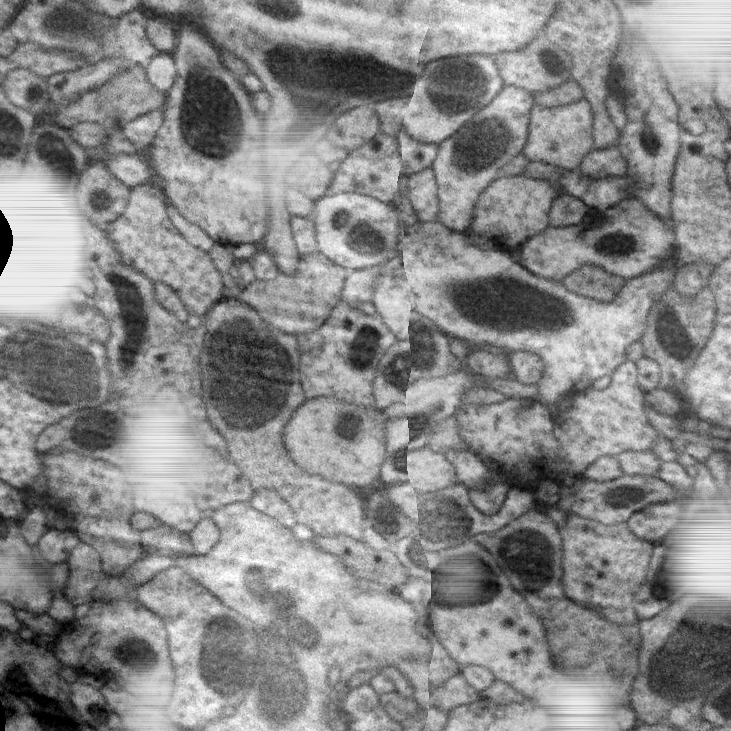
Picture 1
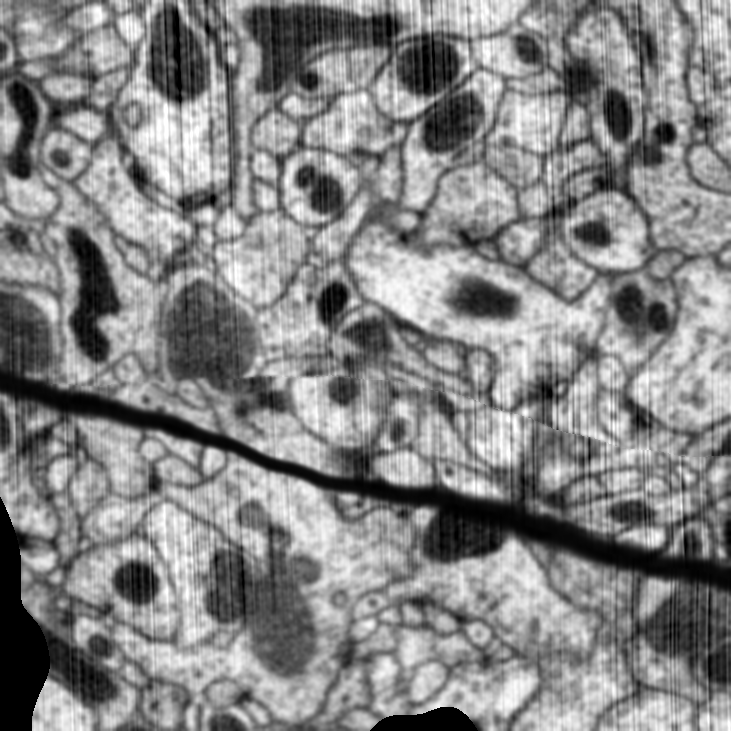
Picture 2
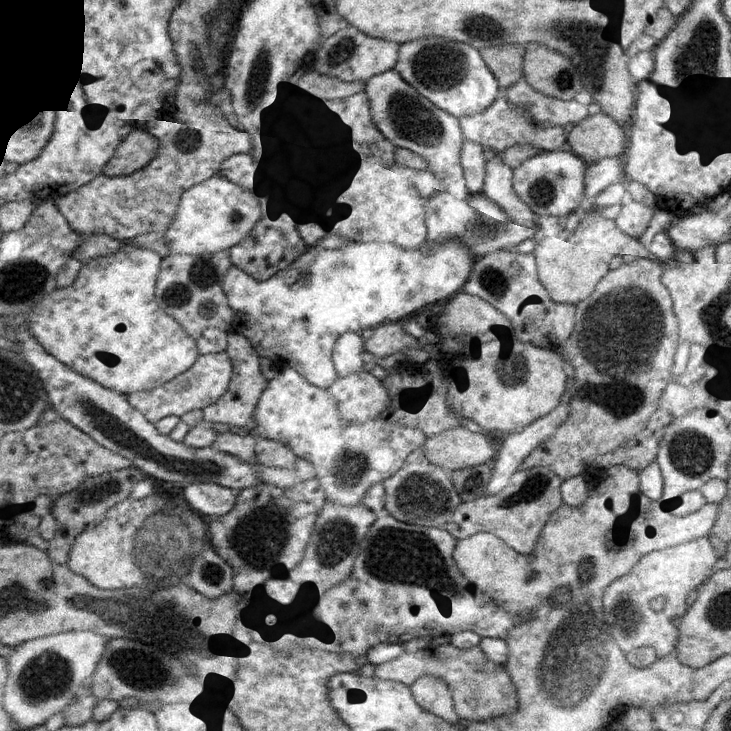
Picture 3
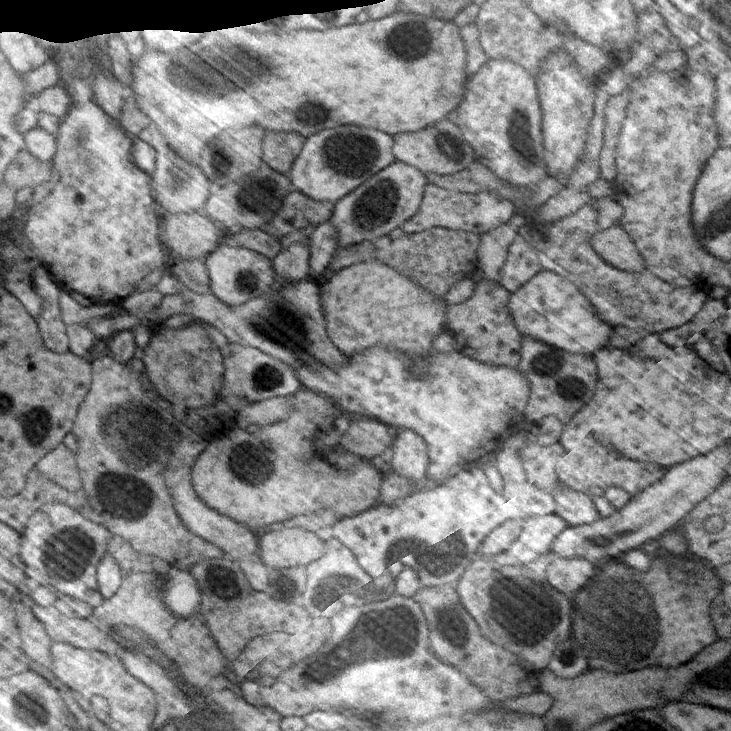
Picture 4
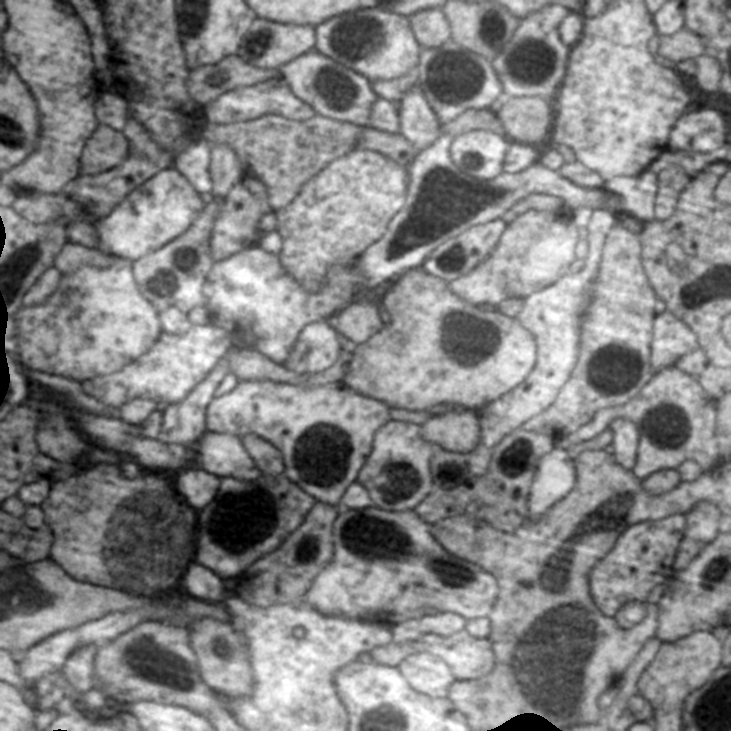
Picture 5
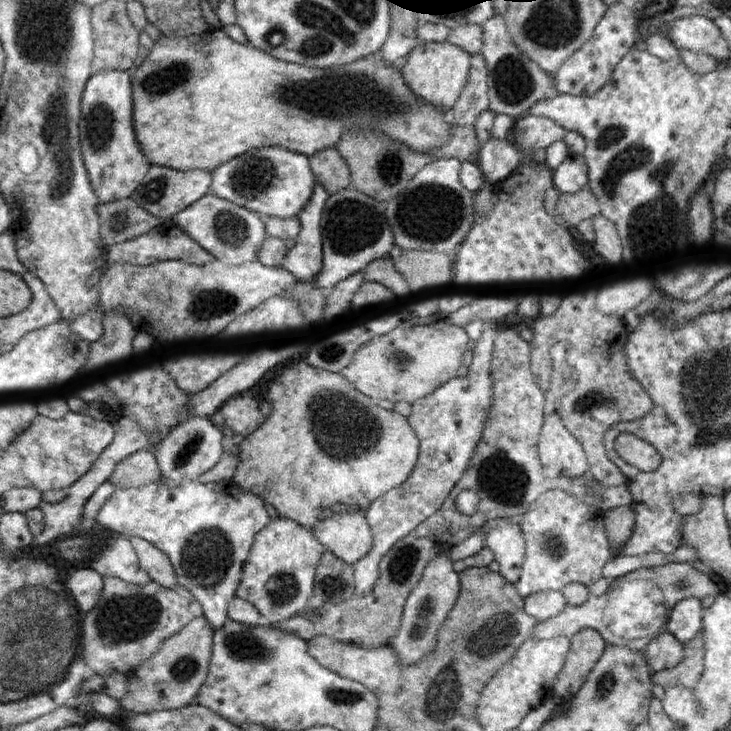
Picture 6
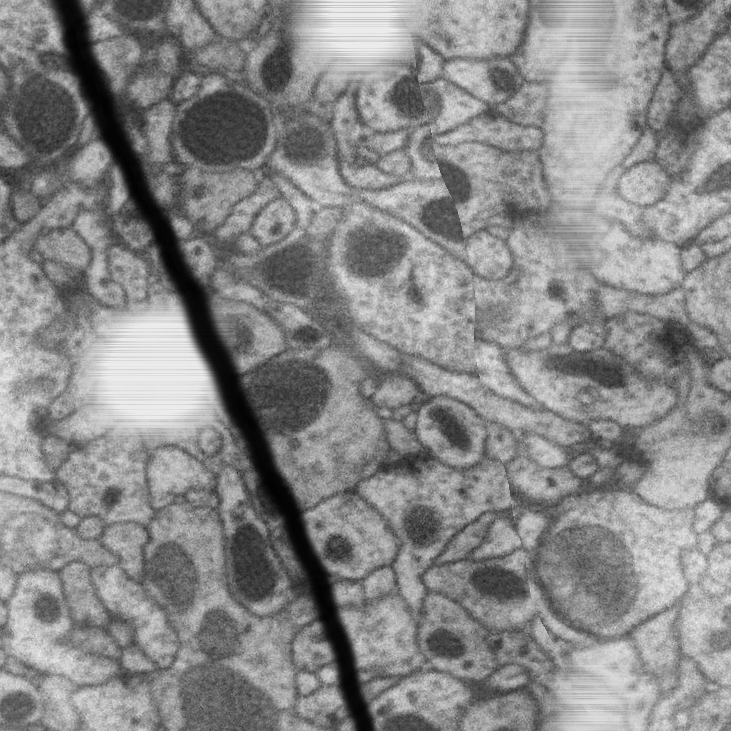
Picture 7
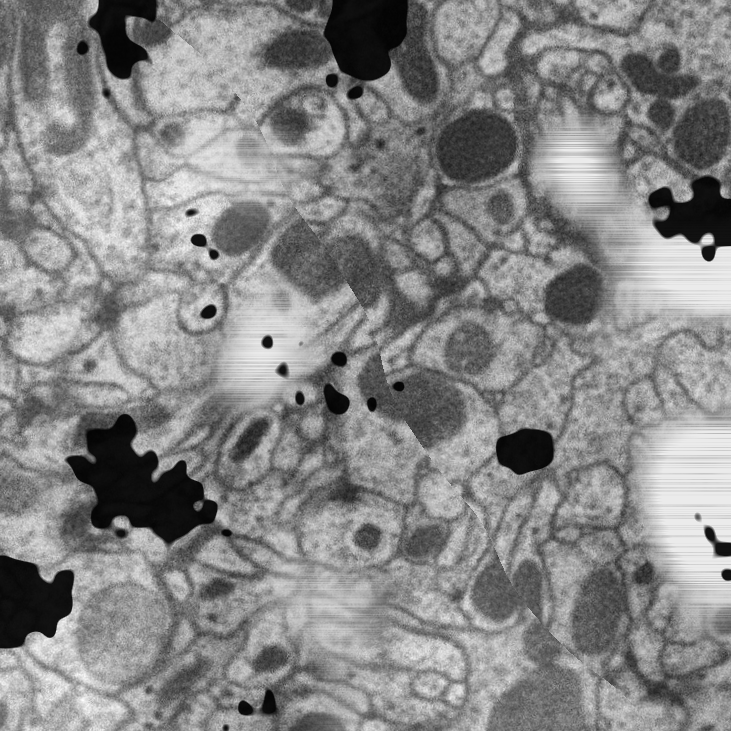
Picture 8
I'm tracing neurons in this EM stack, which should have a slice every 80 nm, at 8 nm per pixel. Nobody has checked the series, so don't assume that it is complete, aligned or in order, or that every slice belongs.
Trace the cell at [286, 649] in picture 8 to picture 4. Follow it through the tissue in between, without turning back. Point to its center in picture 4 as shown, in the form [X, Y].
[455, 638]

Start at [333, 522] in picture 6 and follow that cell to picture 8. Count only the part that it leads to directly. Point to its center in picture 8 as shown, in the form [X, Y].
[441, 495]

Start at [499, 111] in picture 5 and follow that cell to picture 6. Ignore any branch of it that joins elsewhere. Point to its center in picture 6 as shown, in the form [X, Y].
[428, 275]

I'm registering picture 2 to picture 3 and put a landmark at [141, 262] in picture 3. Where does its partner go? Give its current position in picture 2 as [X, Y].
[689, 284]

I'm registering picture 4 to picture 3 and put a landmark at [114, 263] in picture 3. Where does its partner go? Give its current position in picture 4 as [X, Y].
[643, 355]

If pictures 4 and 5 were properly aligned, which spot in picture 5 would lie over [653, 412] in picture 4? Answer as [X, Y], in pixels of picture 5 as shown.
[99, 330]

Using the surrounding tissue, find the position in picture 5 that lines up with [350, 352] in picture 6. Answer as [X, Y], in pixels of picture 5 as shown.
[465, 257]

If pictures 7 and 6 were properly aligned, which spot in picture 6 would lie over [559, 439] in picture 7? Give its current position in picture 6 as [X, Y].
[68, 504]

